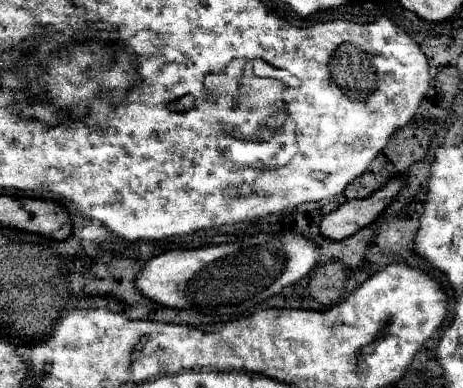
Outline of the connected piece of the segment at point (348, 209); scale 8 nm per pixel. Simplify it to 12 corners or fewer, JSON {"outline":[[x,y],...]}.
{"outline":[[391,179],[367,199],[323,217],[321,235],[343,241],[371,225],[403,187]]}

